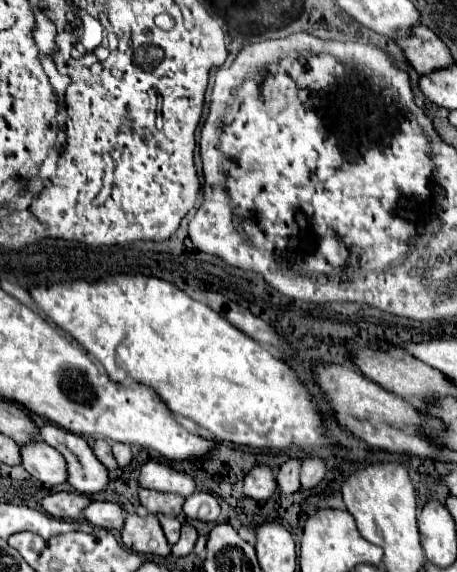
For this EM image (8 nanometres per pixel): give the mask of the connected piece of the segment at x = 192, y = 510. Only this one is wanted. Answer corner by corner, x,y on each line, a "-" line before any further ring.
196,491
184,501
184,515
188,519
198,519
204,523
214,523
220,515
220,505
218,499
210,493

